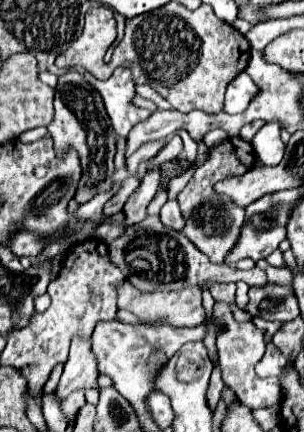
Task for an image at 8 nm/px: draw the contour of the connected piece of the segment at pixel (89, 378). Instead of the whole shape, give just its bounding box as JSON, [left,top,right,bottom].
[56,336,98,400]

